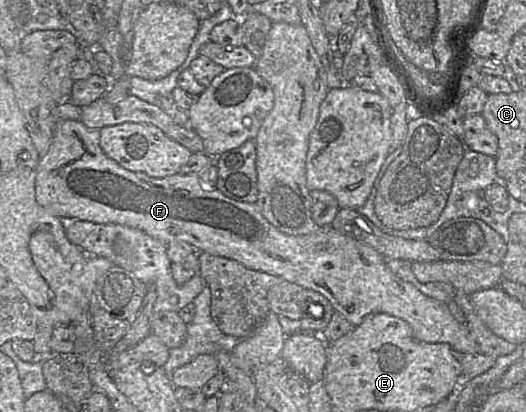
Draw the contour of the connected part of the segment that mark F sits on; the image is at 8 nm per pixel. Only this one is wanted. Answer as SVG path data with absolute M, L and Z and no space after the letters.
M82 120L56 123L50 147L37 166L35 196L40 206L60 219L120 224L142 230L166 245L173 241L184 241L191 244L197 253L232 259L247 269L265 272L316 291L325 296L335 312L344 316L352 326L358 326L370 314L386 313L406 321L419 341L446 343L457 354L479 353L479 346L454 301L446 304L430 298L412 283L400 279L387 265L387 260L391 259L383 258L372 246L344 235L331 226L301 236L282 233L261 214L256 203L230 199L217 188L206 189L201 184L199 173L177 173L165 178L154 178L142 172L129 171L104 153L100 146L100 130L89 129Z

